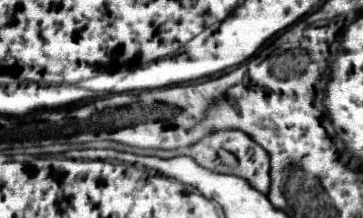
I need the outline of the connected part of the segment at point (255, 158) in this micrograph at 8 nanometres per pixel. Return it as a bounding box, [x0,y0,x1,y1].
[144,132,270,194]

